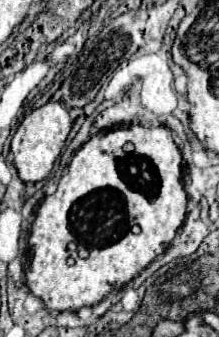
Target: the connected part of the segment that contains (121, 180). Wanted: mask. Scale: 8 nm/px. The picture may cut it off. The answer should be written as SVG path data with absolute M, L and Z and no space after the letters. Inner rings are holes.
M119 127L99 131L73 155L67 173L61 177L57 191L47 195L35 213L29 231L31 259L25 271L25 283L29 291L39 297L49 311L79 311L81 307L93 307L109 291L119 291L141 269L145 269L157 255L165 253L171 245L177 229L187 213L187 195L181 183L183 159L177 149L171 129L159 127ZM133 143L135 151L125 153L123 145ZM77 241L89 247L87 259L77 259L75 265L67 265L67 243Z

